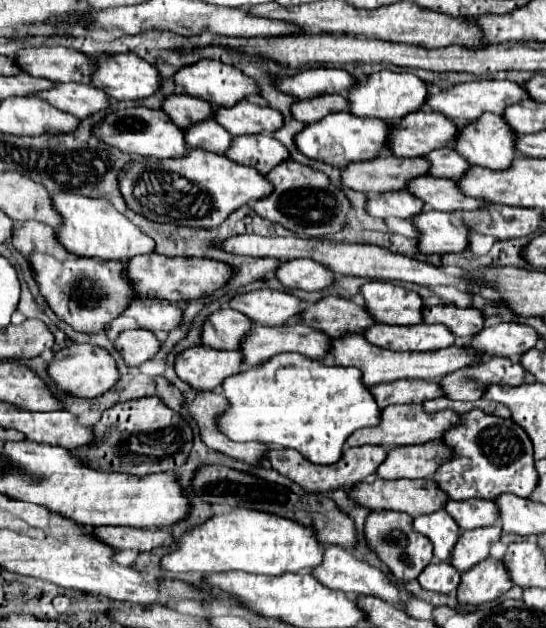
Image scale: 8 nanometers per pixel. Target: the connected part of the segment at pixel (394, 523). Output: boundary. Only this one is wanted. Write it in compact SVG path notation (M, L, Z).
M375 510L365 520L367 546L373 552L377 552L379 560L389 566L389 570L393 572L393 576L399 582L415 580L425 570L425 566L431 562L431 556L433 556L433 546L431 546L429 538L413 532L411 522L413 522L413 518L409 514L393 512L393 510Z

